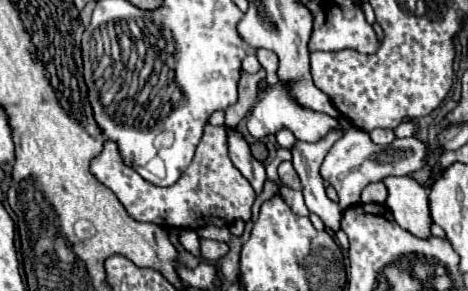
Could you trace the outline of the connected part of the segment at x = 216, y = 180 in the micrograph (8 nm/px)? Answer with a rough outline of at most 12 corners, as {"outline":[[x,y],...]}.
{"outline":[[208,124],[158,188],[114,142],[90,162],[138,222],[198,230],[250,220],[254,188]]}

